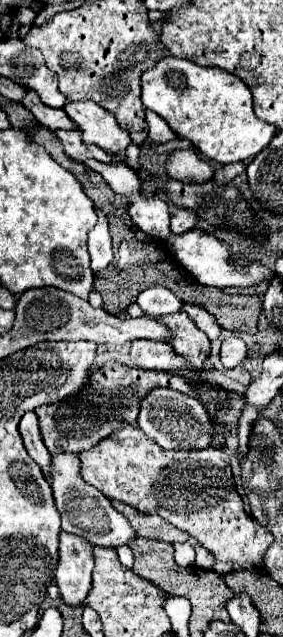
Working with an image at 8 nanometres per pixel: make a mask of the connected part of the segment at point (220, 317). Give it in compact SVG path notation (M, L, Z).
M35 125L29 131L29 137L43 145L45 151L67 171L71 171L79 183L83 183L83 191L85 195L91 197L91 201L95 203L95 207L99 207L107 219L109 219L109 231L113 237L113 253L115 259L109 263L109 267L105 271L99 271L95 275L95 289L101 293L103 297L103 309L109 311L111 315L119 315L121 311L127 311L129 303L135 303L137 295L151 287L151 285L165 285L167 289L171 289L183 303L191 303L197 307L203 307L205 311L209 311L217 323L223 329L229 331L245 331L245 333L257 333L257 317L261 313L261 303L259 297L253 295L227 295L217 287L205 287L199 285L195 279L187 277L187 273L181 269L181 265L173 259L171 251L165 247L165 243L159 243L155 239L151 239L147 233L143 233L139 227L135 227L135 223L131 221L129 213L127 213L127 199L113 193L111 187L105 183L105 179L89 169L83 169L79 161L69 159L63 151L61 151L61 143L57 143L57 139L53 139L53 131Z

